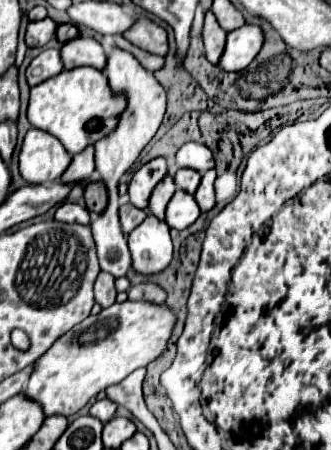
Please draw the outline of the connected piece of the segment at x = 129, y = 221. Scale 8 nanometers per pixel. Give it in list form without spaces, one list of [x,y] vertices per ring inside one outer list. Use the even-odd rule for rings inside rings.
[[[131,203],[127,205],[121,205],[119,207],[119,219],[121,219],[121,229],[123,229],[123,235],[129,235],[143,219],[147,217],[147,213],[143,209],[137,209],[133,207]]]

